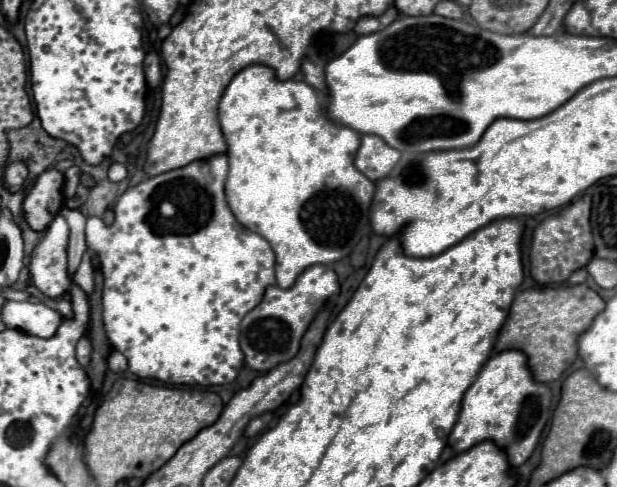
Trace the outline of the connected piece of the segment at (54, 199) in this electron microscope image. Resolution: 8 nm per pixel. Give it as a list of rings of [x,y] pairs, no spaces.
[[[48,169],[38,175],[34,187],[24,199],[24,217],[34,231],[44,231],[58,212],[56,207],[65,200],[60,193],[64,189],[64,175],[56,169]]]

